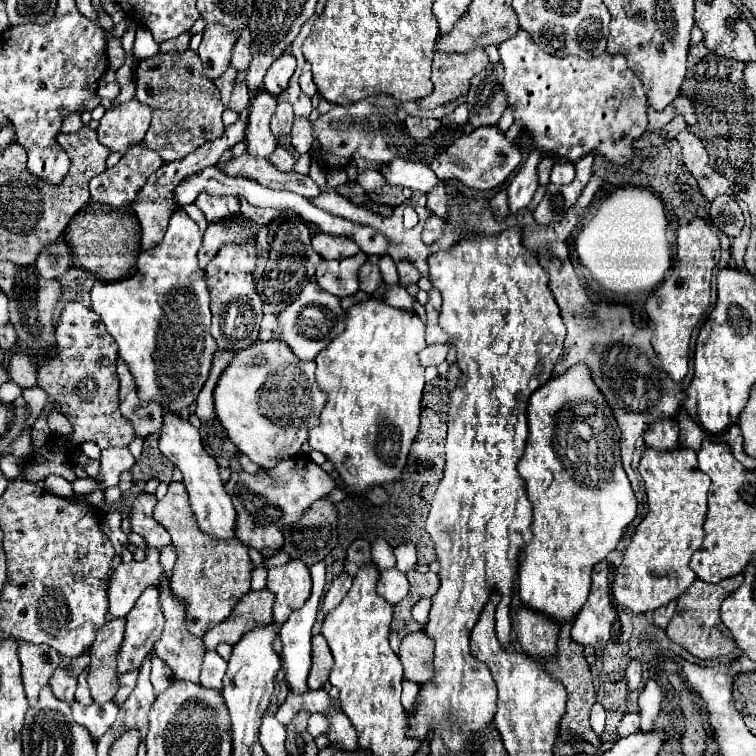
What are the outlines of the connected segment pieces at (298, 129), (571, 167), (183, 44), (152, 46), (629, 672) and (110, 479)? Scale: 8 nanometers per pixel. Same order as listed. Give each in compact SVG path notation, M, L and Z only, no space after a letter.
M295 118L291 130L291 144L299 154L307 154L313 144L313 126L307 118Z
M557 162L551 170L553 184L569 184L575 178L575 164L573 162Z
M183 32L177 38L171 38L161 44L161 52L173 52L173 50L187 50L191 40L191 32Z
M145 26L137 28L137 36L135 36L135 44L133 44L135 58L149 58L157 52L159 52L159 44L153 40L151 32Z
M631 660L627 670L625 670L625 680L627 680L627 686L629 690L641 690L643 688L643 682L641 682L641 674L643 674L643 666L639 660Z
M111 446L101 452L101 472L95 480L100 482L105 488L117 486L120 475L125 470L130 470L135 458L130 453L128 446Z

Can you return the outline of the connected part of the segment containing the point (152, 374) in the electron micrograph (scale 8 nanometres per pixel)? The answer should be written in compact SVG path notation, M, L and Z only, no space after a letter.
M177 208L165 238L155 248L139 254L135 276L119 282L97 280L91 288L91 308L115 338L119 356L127 362L139 396L147 402L159 400L165 412L179 412L195 402L217 350L209 334L211 312L205 270L197 262L201 244L203 230L183 208Z

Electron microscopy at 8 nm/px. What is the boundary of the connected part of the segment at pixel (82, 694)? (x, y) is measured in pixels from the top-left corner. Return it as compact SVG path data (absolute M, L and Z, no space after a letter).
M83 670L79 674L79 684L77 684L77 692L75 692L75 700L81 704L91 704L93 698L89 694L89 686L87 686L87 670Z

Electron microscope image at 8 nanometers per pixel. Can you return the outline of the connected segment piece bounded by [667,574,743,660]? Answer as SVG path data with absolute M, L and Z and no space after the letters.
M743 574L731 576L723 582L717 584L707 584L703 580L695 580L681 596L677 602L677 610L675 616L671 618L669 626L667 626L667 636L681 644L685 650L689 650L693 656L701 658L701 660L709 660L709 658L719 658L725 654L731 654L735 648L733 636L727 630L727 626L721 622L719 618L719 606L721 602L737 590L737 586L743 582Z

